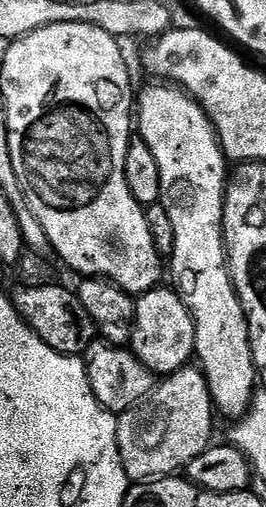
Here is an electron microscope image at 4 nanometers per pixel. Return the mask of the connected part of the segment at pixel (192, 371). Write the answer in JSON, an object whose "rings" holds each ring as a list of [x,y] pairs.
{"rings":[[[190,364],[173,374],[166,374],[153,387],[151,393],[130,410],[124,410],[117,420],[117,443],[123,468],[134,483],[144,482],[154,476],[169,476],[184,471],[185,465],[199,456],[214,441],[213,418],[215,407],[209,385],[196,365]]]}

